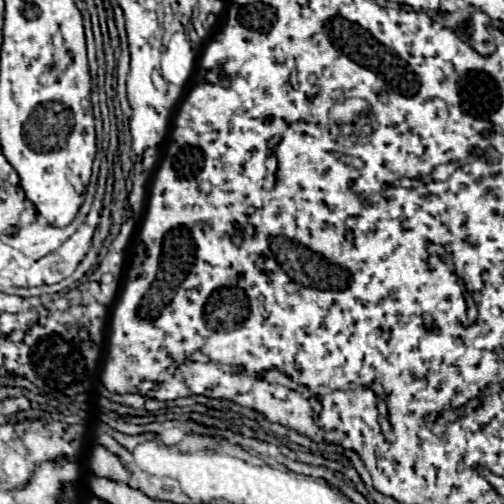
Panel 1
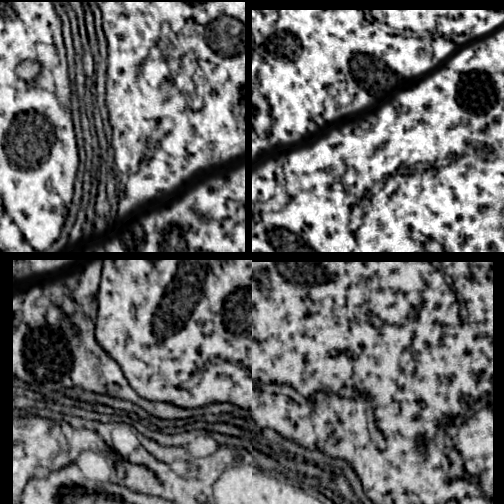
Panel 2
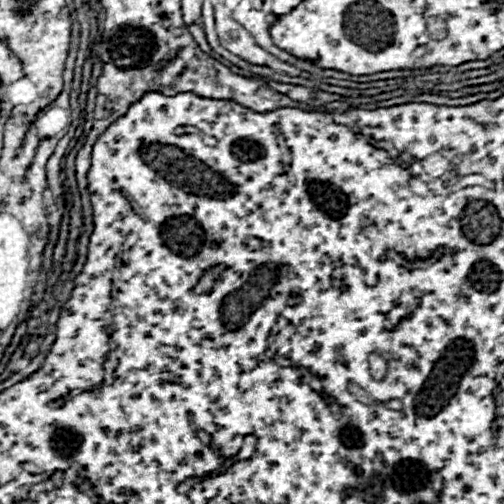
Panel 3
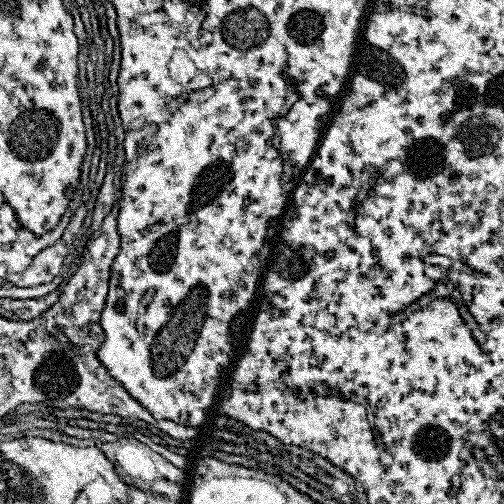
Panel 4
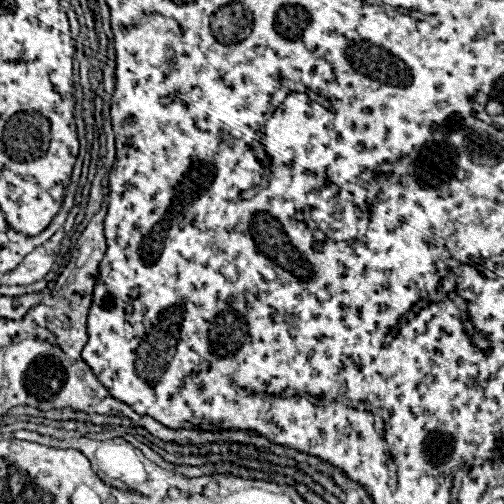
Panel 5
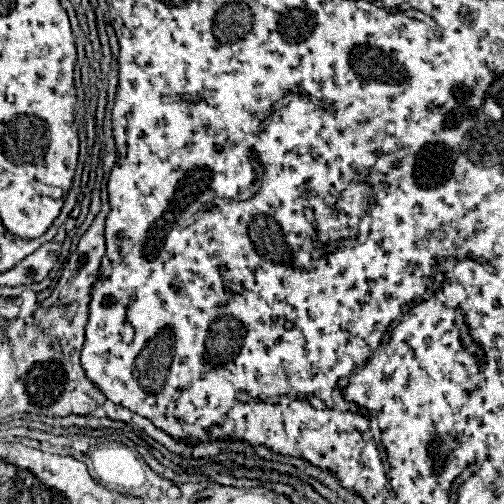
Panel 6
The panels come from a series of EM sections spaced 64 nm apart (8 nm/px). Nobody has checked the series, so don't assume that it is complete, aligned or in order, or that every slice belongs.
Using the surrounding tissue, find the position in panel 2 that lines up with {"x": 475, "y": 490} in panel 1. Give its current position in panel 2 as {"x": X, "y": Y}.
{"x": 469, "y": 494}

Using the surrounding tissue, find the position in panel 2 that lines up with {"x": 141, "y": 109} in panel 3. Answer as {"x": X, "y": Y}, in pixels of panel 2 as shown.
{"x": 113, "y": 353}

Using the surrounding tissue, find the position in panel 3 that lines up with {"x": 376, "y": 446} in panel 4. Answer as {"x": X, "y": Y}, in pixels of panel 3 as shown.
{"x": 58, "y": 393}

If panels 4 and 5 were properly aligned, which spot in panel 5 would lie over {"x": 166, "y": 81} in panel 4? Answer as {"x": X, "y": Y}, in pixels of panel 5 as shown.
{"x": 155, "y": 78}

